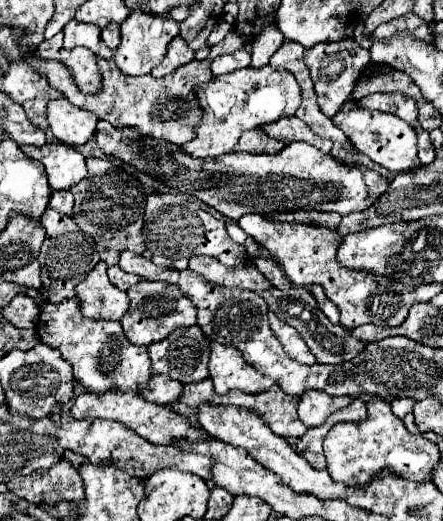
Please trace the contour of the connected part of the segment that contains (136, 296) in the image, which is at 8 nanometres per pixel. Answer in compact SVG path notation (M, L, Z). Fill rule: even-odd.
M139 281L129 291L129 309L121 319L125 335L135 345L151 345L163 341L171 331L179 327L191 327L197 319L195 305L181 293L177 285L165 281Z

